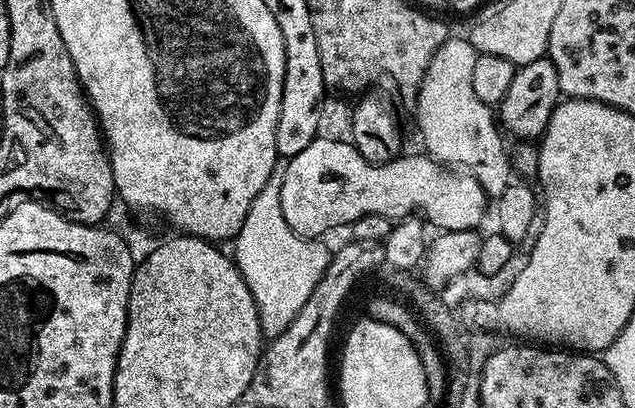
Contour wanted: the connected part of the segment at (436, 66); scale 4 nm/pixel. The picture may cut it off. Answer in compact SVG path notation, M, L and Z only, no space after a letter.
M450 36L431 56L427 72L423 76L423 84L417 93L415 109L417 109L417 130L421 133L424 153L436 162L450 168L470 174L485 190L486 195L496 196L507 188L511 181L509 175L509 154L505 151L505 142L501 139L498 119L494 107L483 104L479 96L475 96L475 60L477 50L468 37Z

